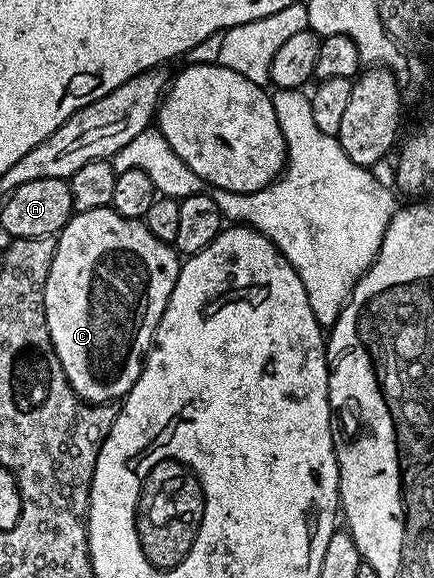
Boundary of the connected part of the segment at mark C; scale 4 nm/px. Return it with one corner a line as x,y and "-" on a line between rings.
110,206
93,208
89,212
81,212
80,214
72,213
71,219
63,225
62,230
57,235
53,264
49,268
49,276
45,284
45,320
51,343
57,352
57,360
61,360
61,368
67,377
67,383
71,385
73,392
80,400
92,404
111,404
116,400
126,398
127,393
133,388
133,384
137,384
137,376
141,376
143,363
147,360
147,352
155,340
155,329
169,304
173,284
177,284
180,265
181,258
174,245
157,240
157,236
153,236
153,232
149,232
149,228
143,221
121,216

